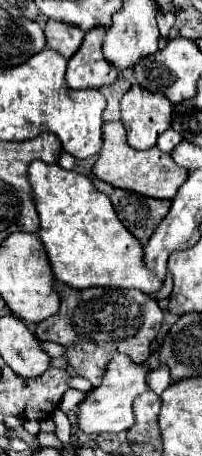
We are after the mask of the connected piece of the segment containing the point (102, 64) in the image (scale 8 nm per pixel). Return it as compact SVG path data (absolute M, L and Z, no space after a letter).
M103 27L87 31L81 47L69 59L65 79L71 89L99 89L105 85L113 85L119 79L121 71L115 65L107 63L103 55L103 37Z

